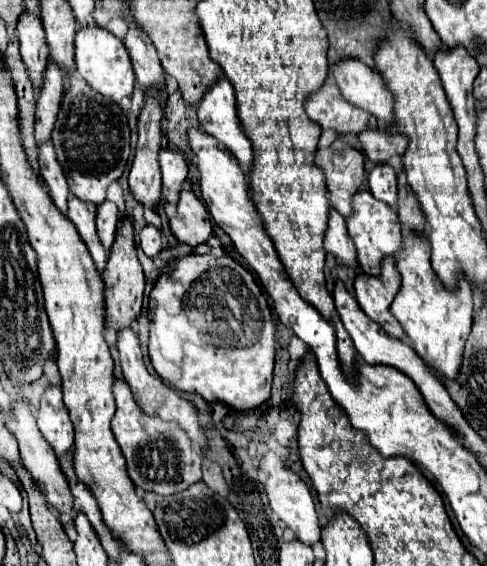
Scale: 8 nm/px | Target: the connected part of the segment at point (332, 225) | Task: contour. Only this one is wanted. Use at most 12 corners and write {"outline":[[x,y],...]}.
{"outline":[[329,212],[325,252],[343,266],[359,268],[345,218]]}

